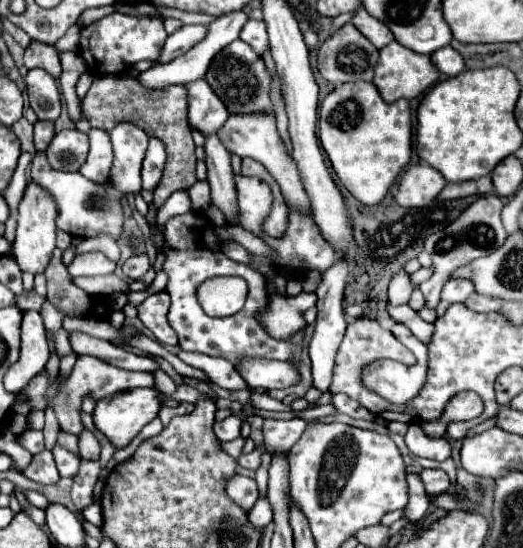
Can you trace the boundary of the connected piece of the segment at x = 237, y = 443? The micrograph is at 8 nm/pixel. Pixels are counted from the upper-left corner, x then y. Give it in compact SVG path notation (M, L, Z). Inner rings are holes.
M237 437L237 439L233 439L233 441L229 441L229 443L221 443L221 447L223 447L223 451L227 451L231 457L239 457L241 455L241 451L243 451L243 445L245 445L245 439L243 437Z

